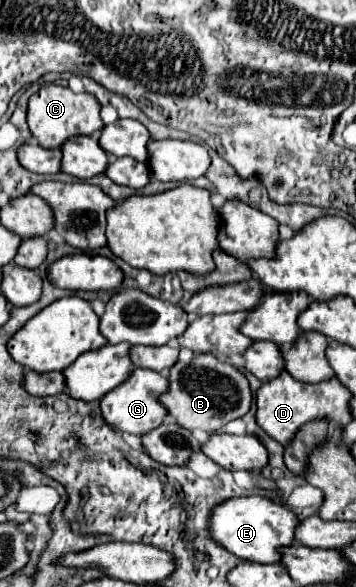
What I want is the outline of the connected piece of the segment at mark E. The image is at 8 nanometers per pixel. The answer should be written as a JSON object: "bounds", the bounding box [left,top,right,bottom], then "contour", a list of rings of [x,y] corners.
{"bounds":[208,494,298,564],"contour":[[[258,494],[224,500],[216,504],[208,516],[208,532],[216,544],[242,560],[260,564],[274,564],[280,560],[278,548],[294,542],[296,524],[298,518],[286,506]]]}

